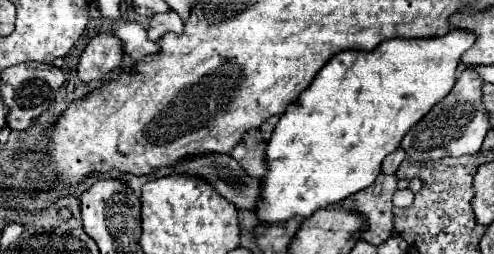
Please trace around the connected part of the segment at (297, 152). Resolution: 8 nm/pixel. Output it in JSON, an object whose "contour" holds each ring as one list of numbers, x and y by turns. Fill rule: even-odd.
{"contour":[[450,30,446,36,440,36,440,38,416,38,416,40,386,40,382,42,376,50,372,52,342,52,340,56,332,58,328,62,328,66,324,66,316,78,312,80,312,84,306,88,306,92,300,94,300,100,298,104,292,104,288,106,288,110,284,112,284,116,280,118,278,126,274,128,272,132,272,138,268,140,268,148,266,148,266,162,268,162,268,174,264,174,264,178,260,178,260,206,254,210,258,220,260,222,286,222,294,216,312,216,318,208,324,208,324,206,330,206,330,204,338,204,342,202,344,198,352,196,354,192,360,192,362,188,368,188,376,176,380,174,380,164,382,160,392,154,400,142,402,142,402,136,424,116,428,114,428,110,438,104,448,92,450,88,454,86,456,78,454,78,454,72,460,64,460,56,476,42,474,34,472,32,466,32,466,30]]}

